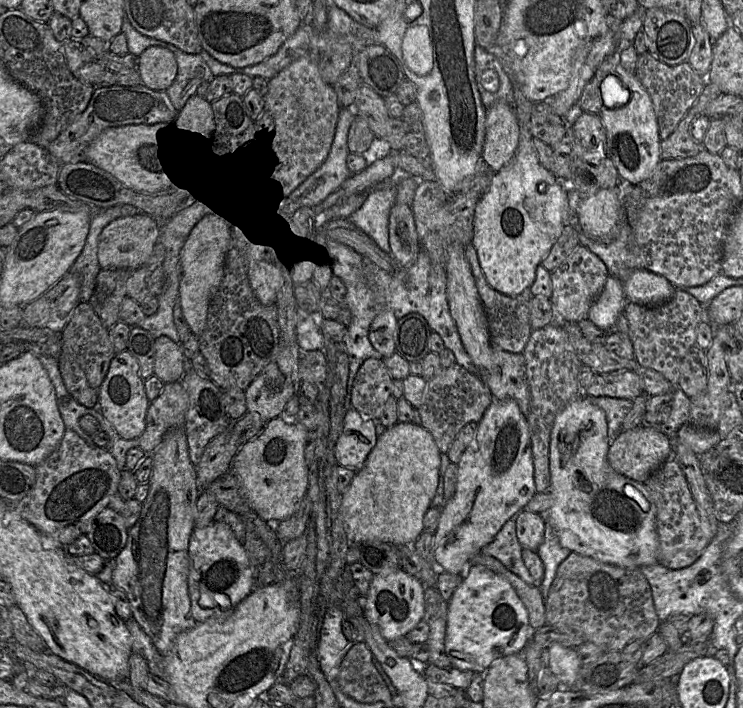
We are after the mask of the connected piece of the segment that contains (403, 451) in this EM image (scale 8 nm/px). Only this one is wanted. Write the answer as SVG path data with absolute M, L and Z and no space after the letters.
M397 423L377 440L363 468L356 472L349 488L341 495L340 514L350 545L381 541L396 547L414 543L423 532L423 519L440 481L441 453L428 431L411 423Z

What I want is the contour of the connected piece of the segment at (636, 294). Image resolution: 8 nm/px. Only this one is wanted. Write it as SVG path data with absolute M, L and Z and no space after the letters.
M641 268L623 282L627 302L655 306L669 300L677 290L664 276Z

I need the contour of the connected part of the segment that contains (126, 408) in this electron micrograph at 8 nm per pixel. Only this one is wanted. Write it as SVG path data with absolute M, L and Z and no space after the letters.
M128 351L115 354L111 360L107 375L98 389L98 409L109 421L117 433L125 440L139 439L146 428L146 417L150 401L145 392L145 380L140 375L140 367L135 357Z

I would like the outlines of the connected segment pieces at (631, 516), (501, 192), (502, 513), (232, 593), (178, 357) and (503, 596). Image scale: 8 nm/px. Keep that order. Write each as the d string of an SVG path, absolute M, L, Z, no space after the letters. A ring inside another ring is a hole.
M582 394L576 399L568 403L555 417L551 433L549 445L549 469L550 469L550 491L554 497L553 505L547 511L546 519L553 526L559 543L562 547L569 549L571 552L587 556L601 563L625 567L640 568L646 565L658 563L656 557L658 536L656 532L656 505L645 485L645 483L637 483L613 470L607 460L607 454L611 445L608 436L607 421L604 411L593 404L586 395Z
M513 83L513 91L520 128L519 145L506 167L495 173L489 188L477 203L472 239L487 282L493 289L507 296L517 296L531 287L535 281L538 265L549 254L564 227L571 223L568 192L561 181L540 163L533 144L534 137L531 134L530 125L533 103L515 83Z
M513 399L491 402L457 465L455 493L442 507L434 532L433 559L445 572L460 574L464 563L479 553L508 520L523 510L536 493L533 471L529 428L518 404Z
M214 520L205 527L202 527L202 528L195 527L192 531L190 541L189 541L188 555L189 555L188 591L189 591L190 602L191 602L191 614L196 623L202 623L202 622L206 621L207 619L209 619L210 617L217 617L217 618L227 617L234 610L234 608L238 604L240 604L254 589L252 569L251 569L251 565L248 560L246 551L243 547L243 543L241 543L235 537L233 531L227 524ZM216 594L228 595L229 596L228 598L230 598L230 608L229 607L221 608L221 606L216 602L216 597L215 597Z
M167 336L155 339L154 374L164 384L178 382L184 375L185 356L182 346Z
M472 565L467 577L455 589L447 605L444 648L452 667L460 671L482 673L498 658L521 653L536 629L529 624L527 610L512 585L482 565Z

